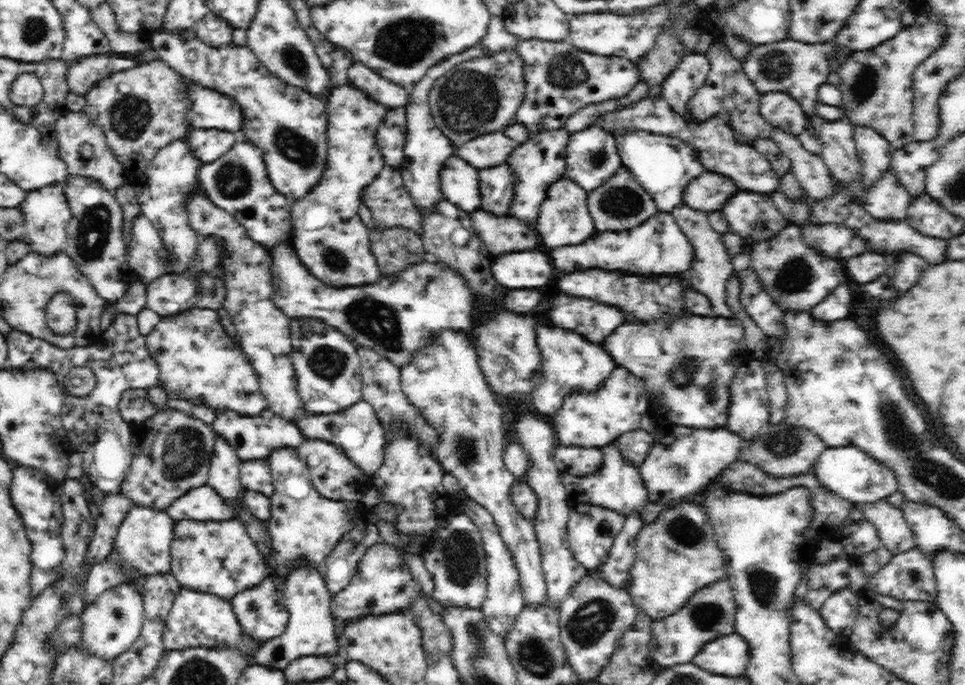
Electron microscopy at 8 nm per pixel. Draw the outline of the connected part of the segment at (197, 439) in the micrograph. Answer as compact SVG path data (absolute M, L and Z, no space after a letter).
M167 406L149 420L132 425L132 461L121 485L124 495L134 503L148 504L165 511L175 497L190 491L190 488L207 484L210 460L217 440L211 425Z

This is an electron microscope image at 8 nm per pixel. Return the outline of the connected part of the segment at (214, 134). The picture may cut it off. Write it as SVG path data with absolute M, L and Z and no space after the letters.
M192 128L185 141L202 162L214 162L216 158L226 154L238 138L232 136L231 132L217 128Z

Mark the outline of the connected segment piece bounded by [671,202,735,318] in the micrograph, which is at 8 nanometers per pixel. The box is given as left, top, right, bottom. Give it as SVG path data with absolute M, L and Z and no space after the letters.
M682 202L672 208L671 213L677 220L682 232L689 237L690 242L696 249L696 260L690 272L683 274L683 278L690 288L695 289L700 294L706 295L713 306L715 316L731 317L735 314L732 305L729 304L727 295L727 284L732 282L733 268L730 257L726 253L724 243L721 241L719 232L712 229L708 220L708 211L698 210L689 204Z

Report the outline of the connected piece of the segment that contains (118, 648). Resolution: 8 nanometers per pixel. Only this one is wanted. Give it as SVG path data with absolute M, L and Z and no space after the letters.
M133 581L122 583L105 590L90 606L82 610L84 632L83 646L89 646L94 654L118 656L126 652L140 636L143 625L143 602L140 587Z

